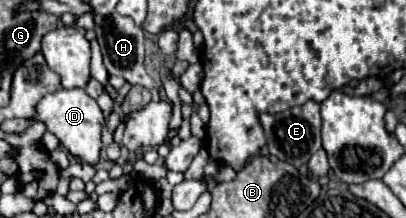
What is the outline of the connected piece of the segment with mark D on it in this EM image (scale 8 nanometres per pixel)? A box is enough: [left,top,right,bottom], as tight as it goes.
[35,89,103,165]

